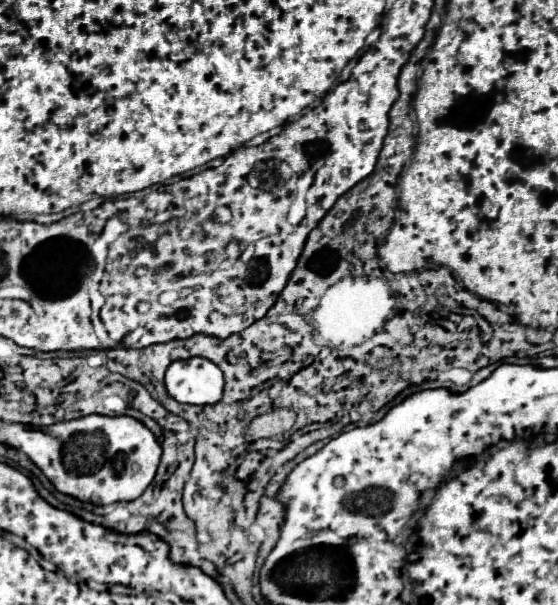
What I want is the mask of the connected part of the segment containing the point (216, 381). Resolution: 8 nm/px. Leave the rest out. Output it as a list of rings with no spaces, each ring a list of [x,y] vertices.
[[[206,358],[176,360],[166,370],[168,394],[182,404],[216,404],[222,398],[222,370]]]

